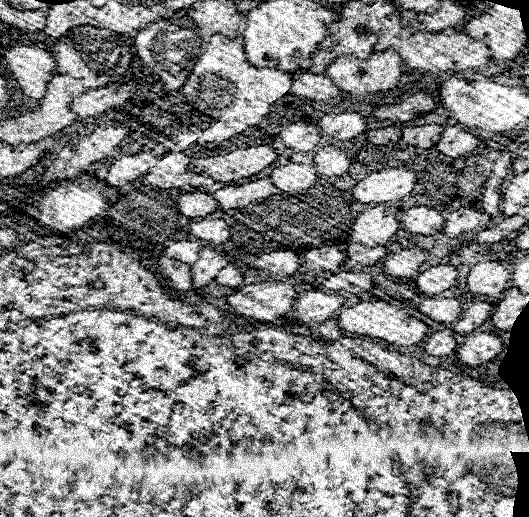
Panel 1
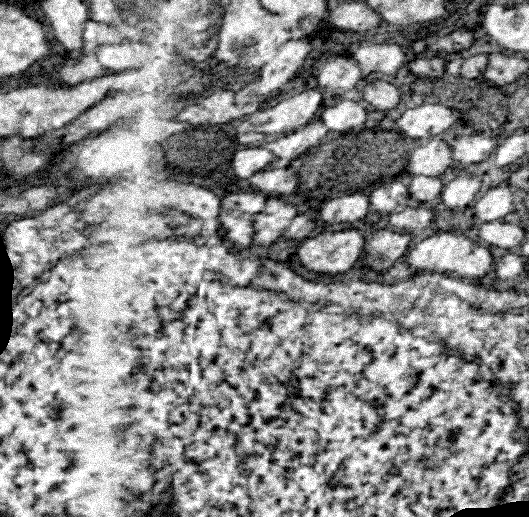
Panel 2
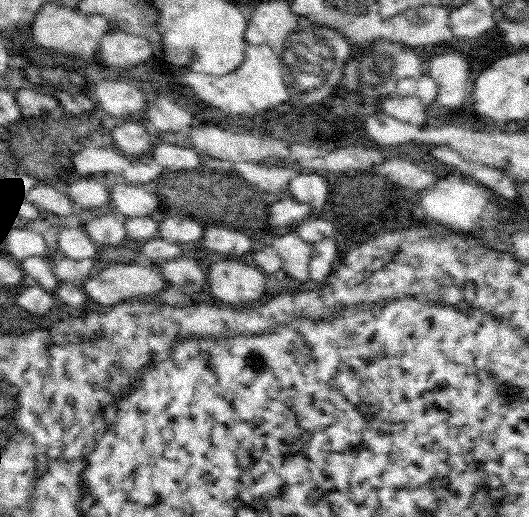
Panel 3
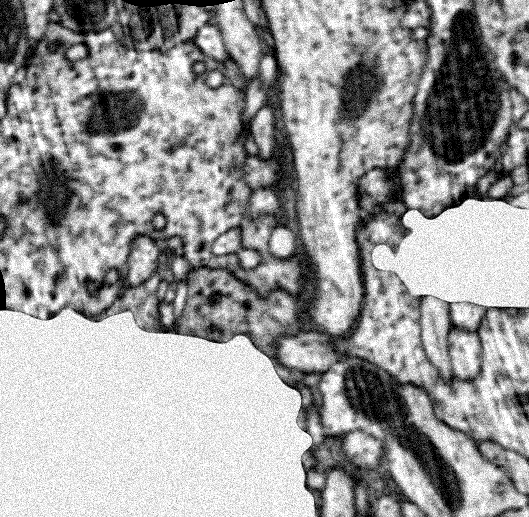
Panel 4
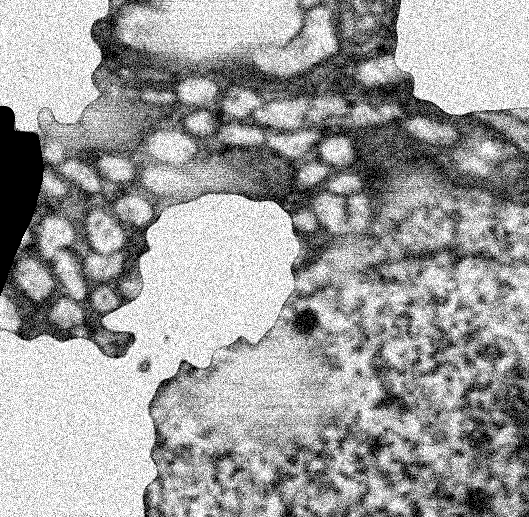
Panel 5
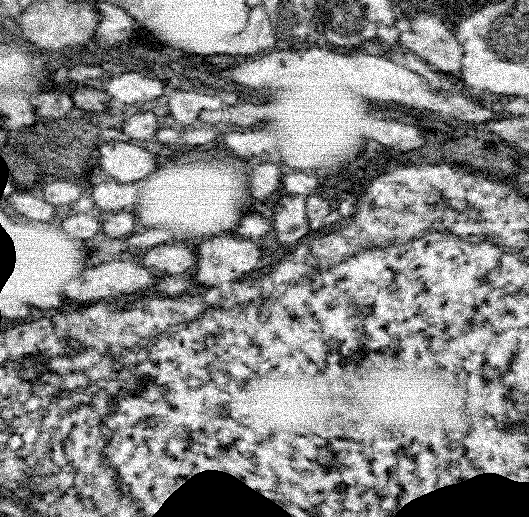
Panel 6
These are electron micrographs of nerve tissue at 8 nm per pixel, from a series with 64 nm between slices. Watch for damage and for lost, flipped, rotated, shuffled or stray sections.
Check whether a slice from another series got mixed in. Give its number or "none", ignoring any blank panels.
4

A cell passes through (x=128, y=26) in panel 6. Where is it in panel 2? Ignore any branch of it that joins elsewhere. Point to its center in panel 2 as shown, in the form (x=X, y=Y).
(x=355, y=16)

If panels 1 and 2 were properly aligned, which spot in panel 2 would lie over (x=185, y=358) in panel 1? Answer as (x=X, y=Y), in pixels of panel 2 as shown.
(x=258, y=316)

